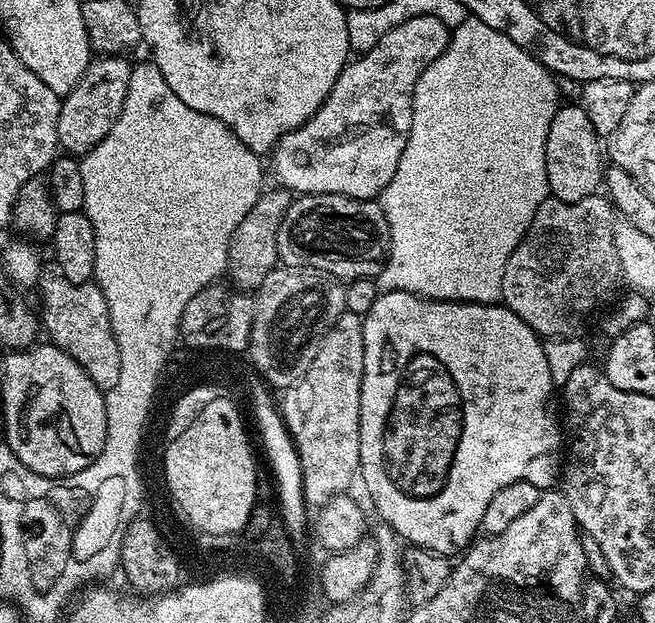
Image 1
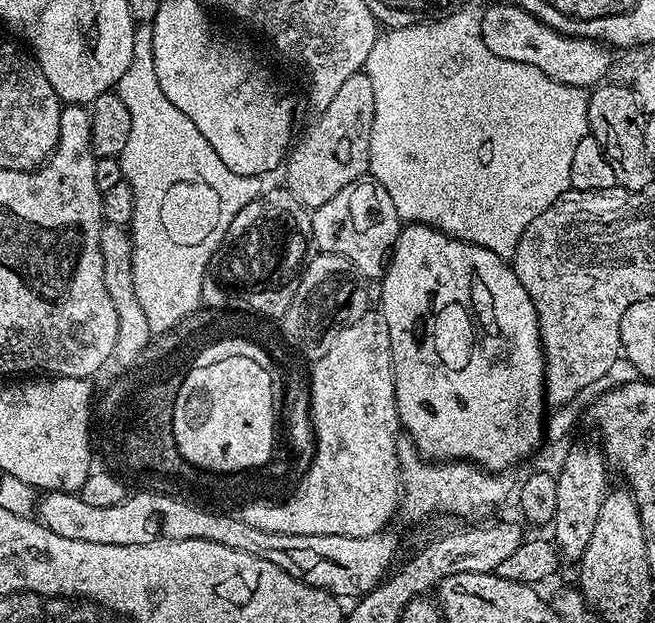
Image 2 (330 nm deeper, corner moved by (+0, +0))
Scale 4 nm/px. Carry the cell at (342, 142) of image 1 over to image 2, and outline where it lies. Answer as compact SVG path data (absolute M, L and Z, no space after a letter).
M506 2L489 3L485 7L482 14L482 42L486 42L486 50L498 58L534 66L550 78L575 88L588 90L599 85L612 68L613 53L605 45L595 40L579 40L576 36L562 34L546 26L546 22L534 18L534 14Z

